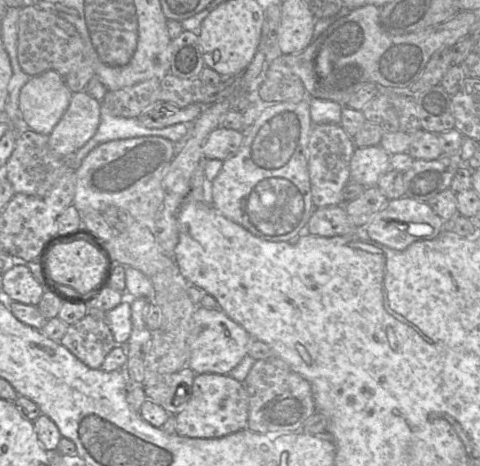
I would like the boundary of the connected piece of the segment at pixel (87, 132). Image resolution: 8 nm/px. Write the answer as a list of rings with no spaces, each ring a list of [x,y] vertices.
[[[85,91],[72,94],[70,104],[49,135],[52,150],[70,157],[96,133],[100,124],[101,102]]]

